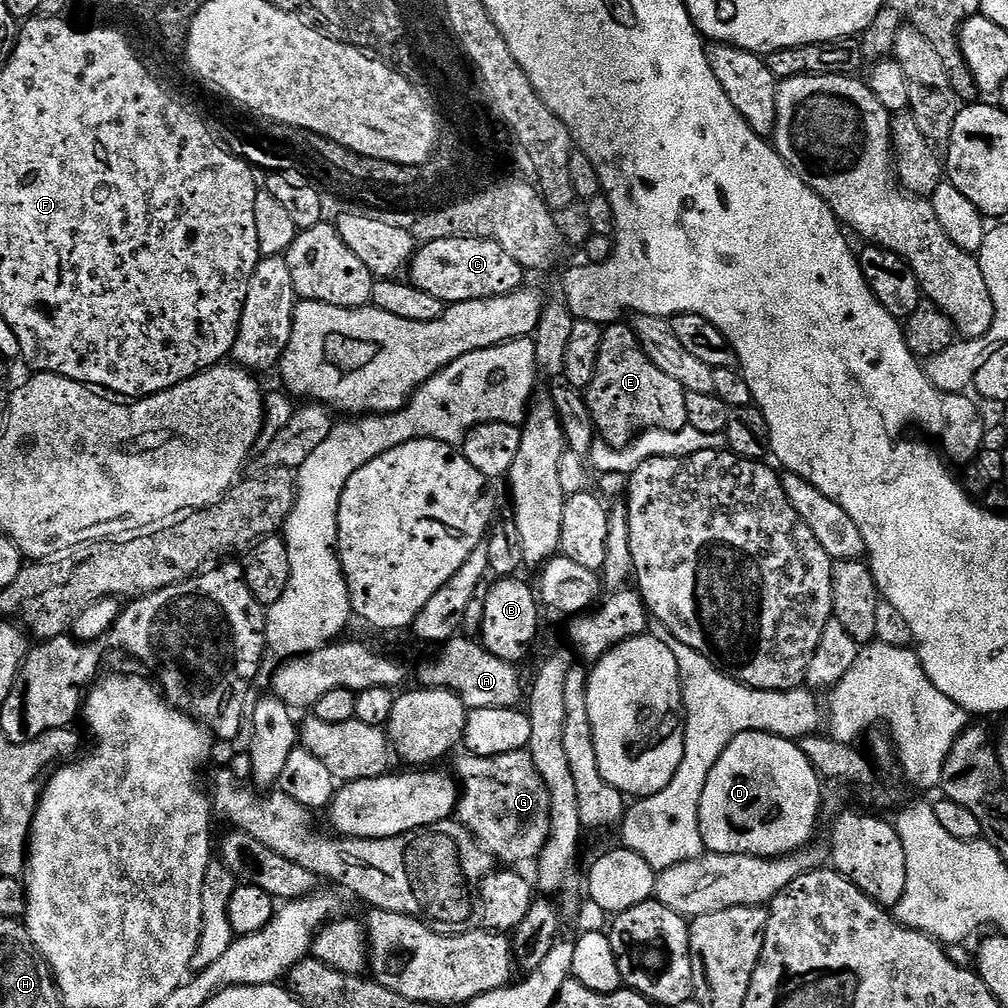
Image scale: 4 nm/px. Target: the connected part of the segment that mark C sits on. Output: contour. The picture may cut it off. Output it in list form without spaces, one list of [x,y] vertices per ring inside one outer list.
[[[446,238],[423,243],[408,267],[409,281],[445,305],[498,297],[523,287],[525,269],[517,257],[493,240]]]

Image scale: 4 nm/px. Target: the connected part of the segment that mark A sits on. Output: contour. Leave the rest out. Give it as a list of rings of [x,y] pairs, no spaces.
[[[455,636],[442,647],[436,659],[426,663],[420,670],[419,685],[425,688],[444,689],[460,696],[463,704],[472,711],[486,708],[519,707],[524,698],[524,685],[511,661],[498,658],[485,650],[475,639]]]

